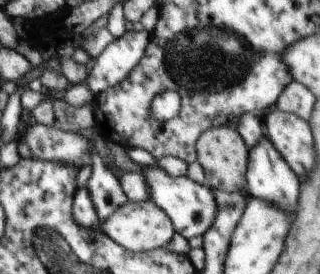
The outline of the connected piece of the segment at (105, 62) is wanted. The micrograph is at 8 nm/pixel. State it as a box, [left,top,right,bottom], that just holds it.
[84,30,149,96]

